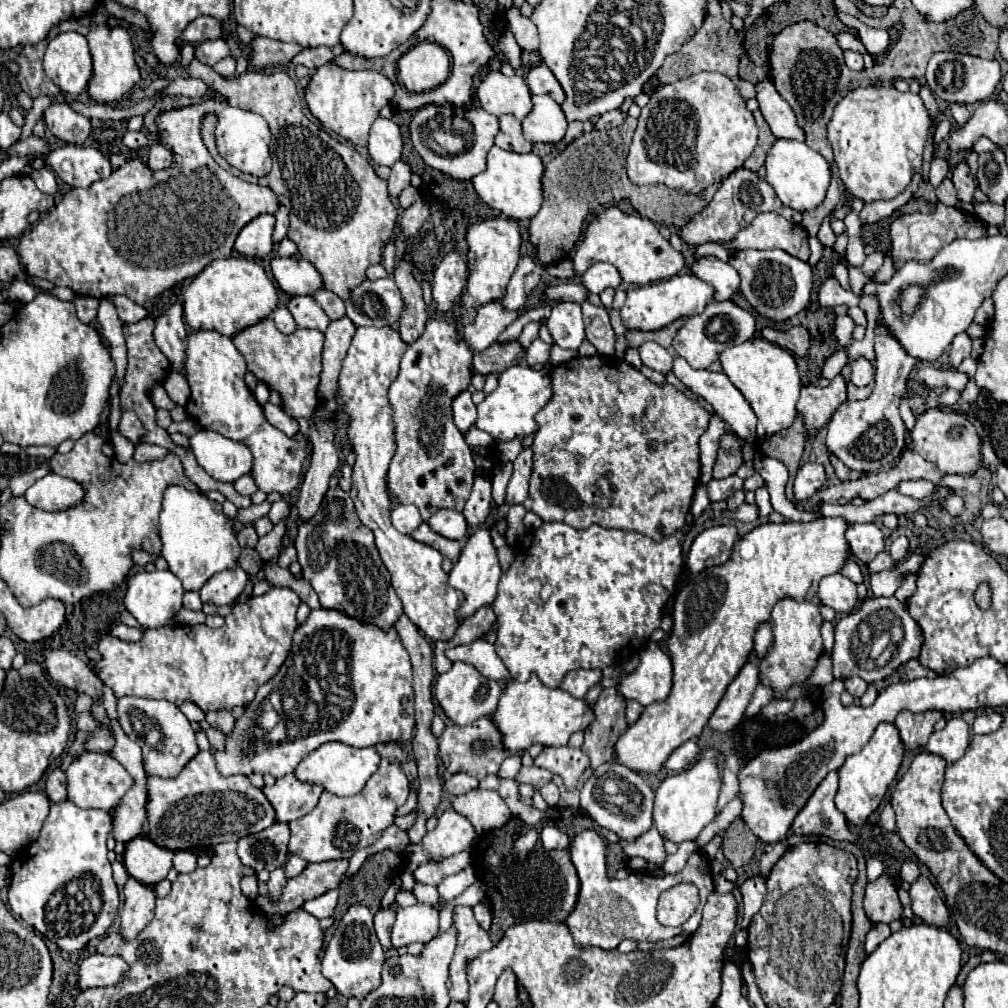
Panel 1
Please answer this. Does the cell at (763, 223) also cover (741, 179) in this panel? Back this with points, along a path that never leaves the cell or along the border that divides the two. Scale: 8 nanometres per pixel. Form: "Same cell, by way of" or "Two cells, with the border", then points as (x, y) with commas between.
Two cells, with the border (721, 243), (734, 240), (738, 232), (741, 229), (750, 227), (754, 218), (762, 212), (781, 214), (789, 222), (799, 225)

